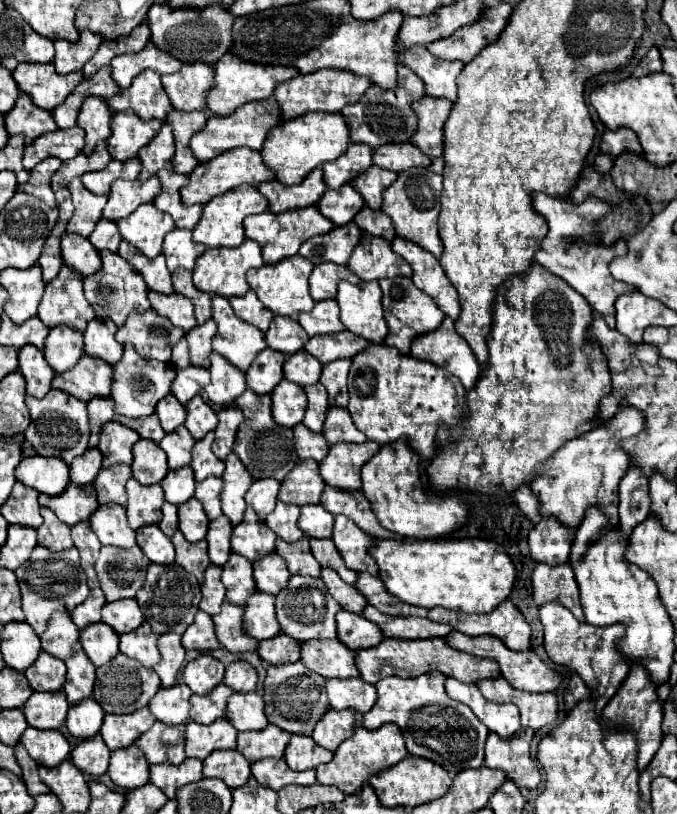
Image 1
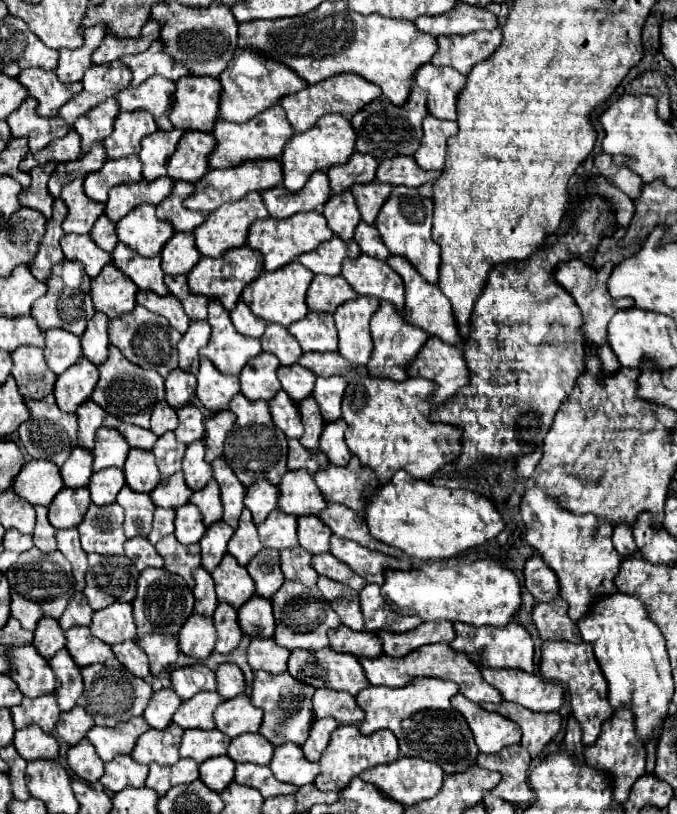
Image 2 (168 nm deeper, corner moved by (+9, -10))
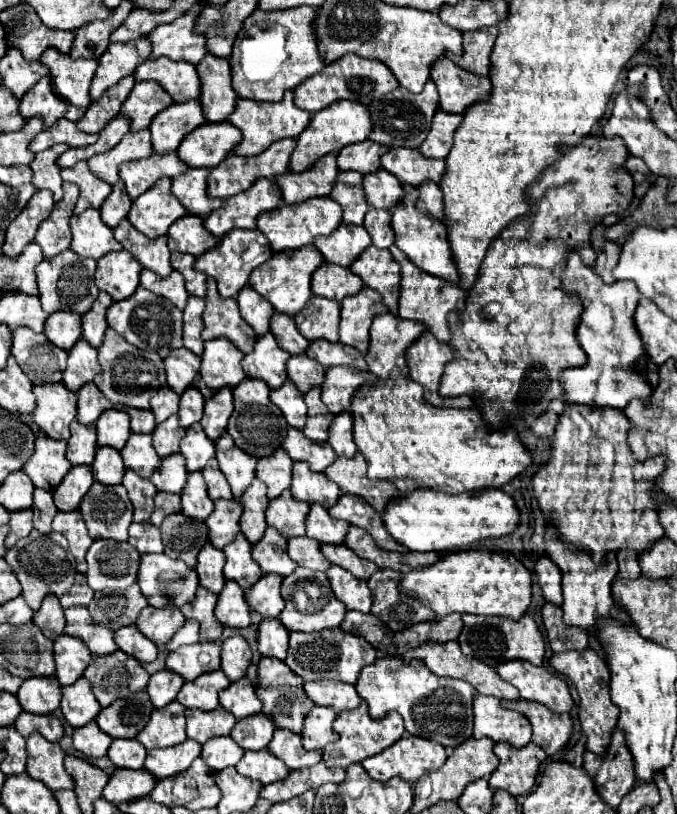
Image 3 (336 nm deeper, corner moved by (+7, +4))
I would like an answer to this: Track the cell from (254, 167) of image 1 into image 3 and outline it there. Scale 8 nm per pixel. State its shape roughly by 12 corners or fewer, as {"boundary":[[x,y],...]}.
{"boundary":[[297,140],[263,154],[227,156],[209,174],[209,196],[231,198],[289,170]]}

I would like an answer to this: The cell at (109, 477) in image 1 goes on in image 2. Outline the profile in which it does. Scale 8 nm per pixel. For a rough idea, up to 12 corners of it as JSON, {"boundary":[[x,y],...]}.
{"boundary":[[119,468],[95,472],[89,482],[91,502],[107,506],[125,486]]}

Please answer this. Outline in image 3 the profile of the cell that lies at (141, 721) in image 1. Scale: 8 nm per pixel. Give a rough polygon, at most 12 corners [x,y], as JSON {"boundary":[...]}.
{"boundary":[[145,690],[97,716],[111,738],[135,738],[153,712]]}

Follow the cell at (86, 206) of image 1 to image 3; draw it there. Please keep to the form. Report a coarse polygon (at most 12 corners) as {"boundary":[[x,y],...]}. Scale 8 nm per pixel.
{"boundary":[[87,162],[63,168],[61,178],[81,188],[75,214],[101,208],[111,186]]}

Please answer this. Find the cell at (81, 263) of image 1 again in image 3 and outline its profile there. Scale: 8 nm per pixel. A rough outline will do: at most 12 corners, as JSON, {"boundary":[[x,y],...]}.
{"boundary":[[99,210],[73,216],[71,250],[99,260],[123,250]]}

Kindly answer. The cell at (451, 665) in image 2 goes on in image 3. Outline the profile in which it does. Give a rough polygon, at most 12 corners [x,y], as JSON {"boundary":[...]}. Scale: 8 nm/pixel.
{"boundary":[[427,642],[403,654],[479,694],[519,700],[495,668],[467,658],[457,642]]}

